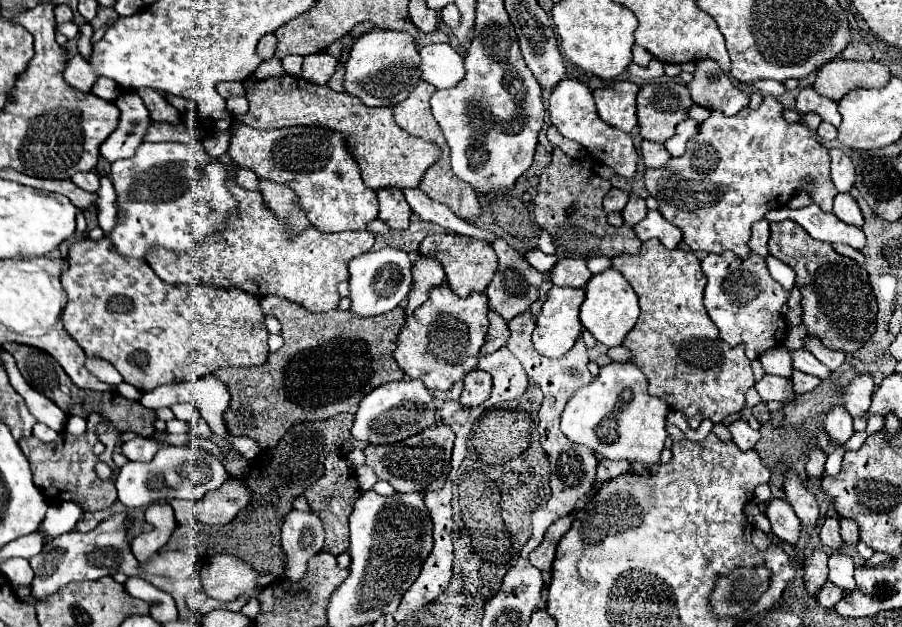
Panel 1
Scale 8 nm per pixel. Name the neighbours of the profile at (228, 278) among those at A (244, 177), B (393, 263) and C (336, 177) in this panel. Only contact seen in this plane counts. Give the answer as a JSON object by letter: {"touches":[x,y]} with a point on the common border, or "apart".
{"A":{"touches":[245,187]},"B":{"touches":[354,258]},"C":{"touches":[335,232]}}

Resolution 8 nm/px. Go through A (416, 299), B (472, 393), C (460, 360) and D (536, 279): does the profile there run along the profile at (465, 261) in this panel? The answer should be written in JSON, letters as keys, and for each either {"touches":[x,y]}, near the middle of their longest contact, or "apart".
{"A":{"touches":[438,263]},"B":"apart","C":{"touches":[461,295]},"D":{"touches":[495,269]}}

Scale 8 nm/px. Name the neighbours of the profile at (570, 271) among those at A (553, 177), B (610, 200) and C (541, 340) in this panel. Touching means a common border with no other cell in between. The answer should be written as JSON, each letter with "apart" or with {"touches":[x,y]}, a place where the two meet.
{"A":{"touches":[573,258]},"B":"apart","C":{"touches":[569,286]}}

